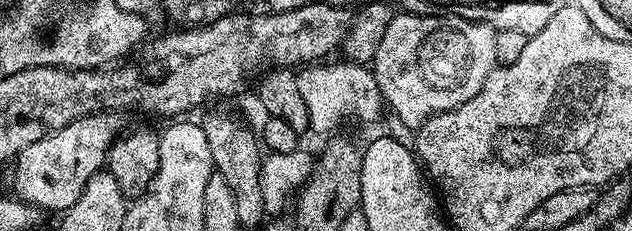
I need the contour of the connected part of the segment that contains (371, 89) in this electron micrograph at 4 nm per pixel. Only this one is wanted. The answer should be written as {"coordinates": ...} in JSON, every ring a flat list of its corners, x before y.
{"coordinates":[[329,61,327,64,308,64,297,73,298,89,302,92,302,100,306,102,308,130,311,133,331,135,335,131,332,129,343,118,356,117,364,122,372,122,379,116,380,106,382,110,380,89,371,69,359,62,339,61]]}

